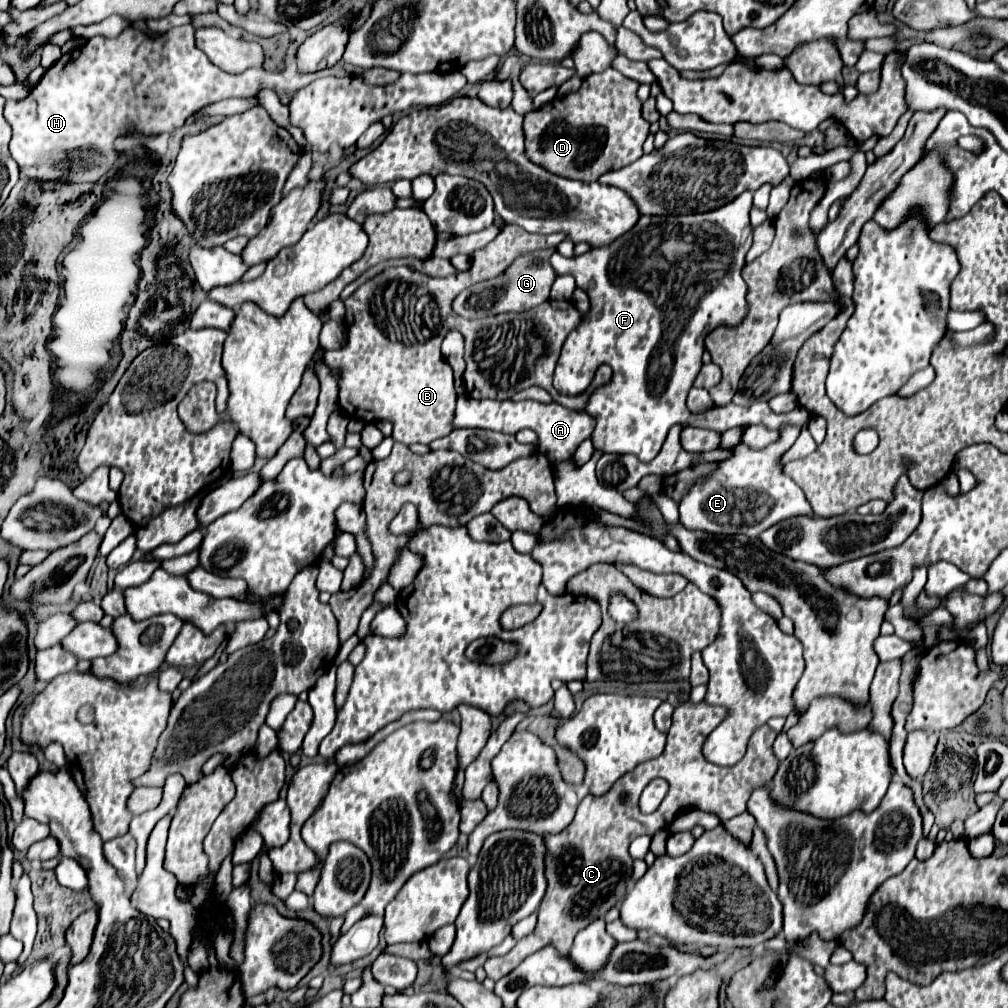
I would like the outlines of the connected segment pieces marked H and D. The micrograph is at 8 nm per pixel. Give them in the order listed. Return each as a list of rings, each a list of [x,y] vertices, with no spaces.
[[[184,24],[184,26],[178,26],[178,28],[172,28],[172,30],[168,30],[166,34],[162,34],[162,36],[150,36],[150,34],[146,34],[146,32],[142,32],[142,30],[138,30],[138,28],[132,28],[132,26],[128,26],[124,32],[120,32],[120,36],[116,36],[116,38],[106,38],[106,36],[94,36],[94,38],[90,38],[84,46],[78,46],[74,52],[68,52],[68,54],[62,54],[62,58],[50,68],[50,70],[46,70],[46,74],[42,76],[42,80],[32,88],[32,92],[28,94],[28,98],[26,100],[20,100],[20,102],[6,102],[6,120],[8,120],[8,124],[12,126],[12,130],[14,130],[14,134],[12,134],[12,140],[10,140],[10,154],[12,154],[12,158],[18,162],[18,166],[20,166],[20,174],[24,174],[28,180],[32,180],[32,182],[36,182],[36,184],[40,184],[40,182],[90,182],[90,184],[94,184],[94,182],[98,182],[118,160],[120,160],[120,152],[114,148],[114,140],[116,138],[120,138],[120,136],[128,136],[128,134],[132,134],[132,128],[134,128],[134,132],[142,132],[142,134],[162,134],[162,132],[174,132],[176,128],[180,128],[182,124],[184,124],[184,120],[192,114],[192,112],[196,112],[196,110],[200,110],[200,108],[204,108],[204,106],[208,106],[208,104],[212,104],[212,102],[218,102],[218,100],[224,100],[224,98],[248,98],[248,96],[254,96],[260,88],[272,88],[272,90],[276,90],[278,94],[290,94],[290,92],[294,92],[296,90],[296,76],[294,78],[290,78],[290,76],[286,76],[286,74],[282,74],[282,72],[264,72],[262,68],[248,68],[248,70],[244,70],[244,72],[240,72],[240,74],[230,74],[230,72],[224,72],[222,68],[218,68],[216,64],[212,64],[210,60],[208,60],[208,56],[202,52],[202,50],[198,50],[196,48],[196,44],[194,44],[194,28],[190,26],[190,24]]]
[[[608,68],[602,74],[584,78],[580,92],[556,98],[546,106],[532,110],[524,116],[524,136],[526,136],[526,156],[546,168],[548,172],[582,182],[594,182],[604,172],[624,168],[642,156],[642,144],[650,132],[650,122],[642,118],[642,102],[636,96],[638,82],[626,78],[622,72]]]

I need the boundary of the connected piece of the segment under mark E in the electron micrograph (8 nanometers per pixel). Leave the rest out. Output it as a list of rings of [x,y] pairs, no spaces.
[[[796,426],[780,428],[782,440],[762,448],[752,450],[744,444],[734,446],[734,456],[720,462],[720,468],[710,476],[698,480],[692,490],[678,504],[680,524],[688,530],[704,530],[710,534],[744,534],[750,538],[760,536],[770,526],[794,518],[794,516],[814,516],[814,510],[804,494],[804,490],[784,476],[778,458],[794,444],[800,434]]]

